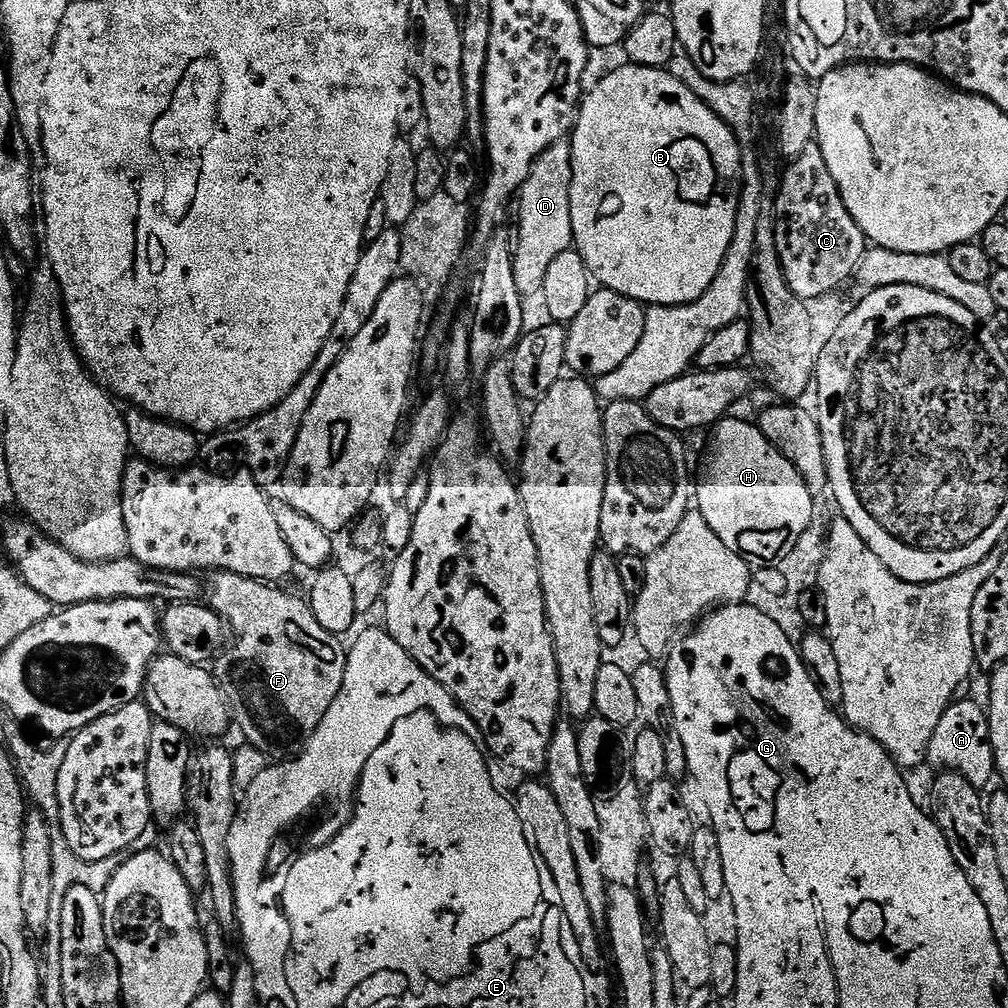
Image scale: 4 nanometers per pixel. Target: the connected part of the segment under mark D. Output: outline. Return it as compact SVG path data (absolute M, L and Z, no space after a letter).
M567 139L551 144L532 164L532 173L518 193L520 200L520 233L514 236L514 282L518 282L520 295L529 298L536 293L543 293L546 282L546 270L558 254L573 247L572 223L570 222L570 186L572 185L572 146Z

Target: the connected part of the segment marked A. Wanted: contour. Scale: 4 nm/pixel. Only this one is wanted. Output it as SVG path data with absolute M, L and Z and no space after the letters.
M960 700L949 704L946 714L942 714L942 722L938 722L938 730L930 738L930 746L926 757L927 763L933 764L936 770L957 772L966 778L975 788L987 789L986 786L996 776L996 759L992 753L992 735L988 729L988 713L983 703L975 704L972 700Z

